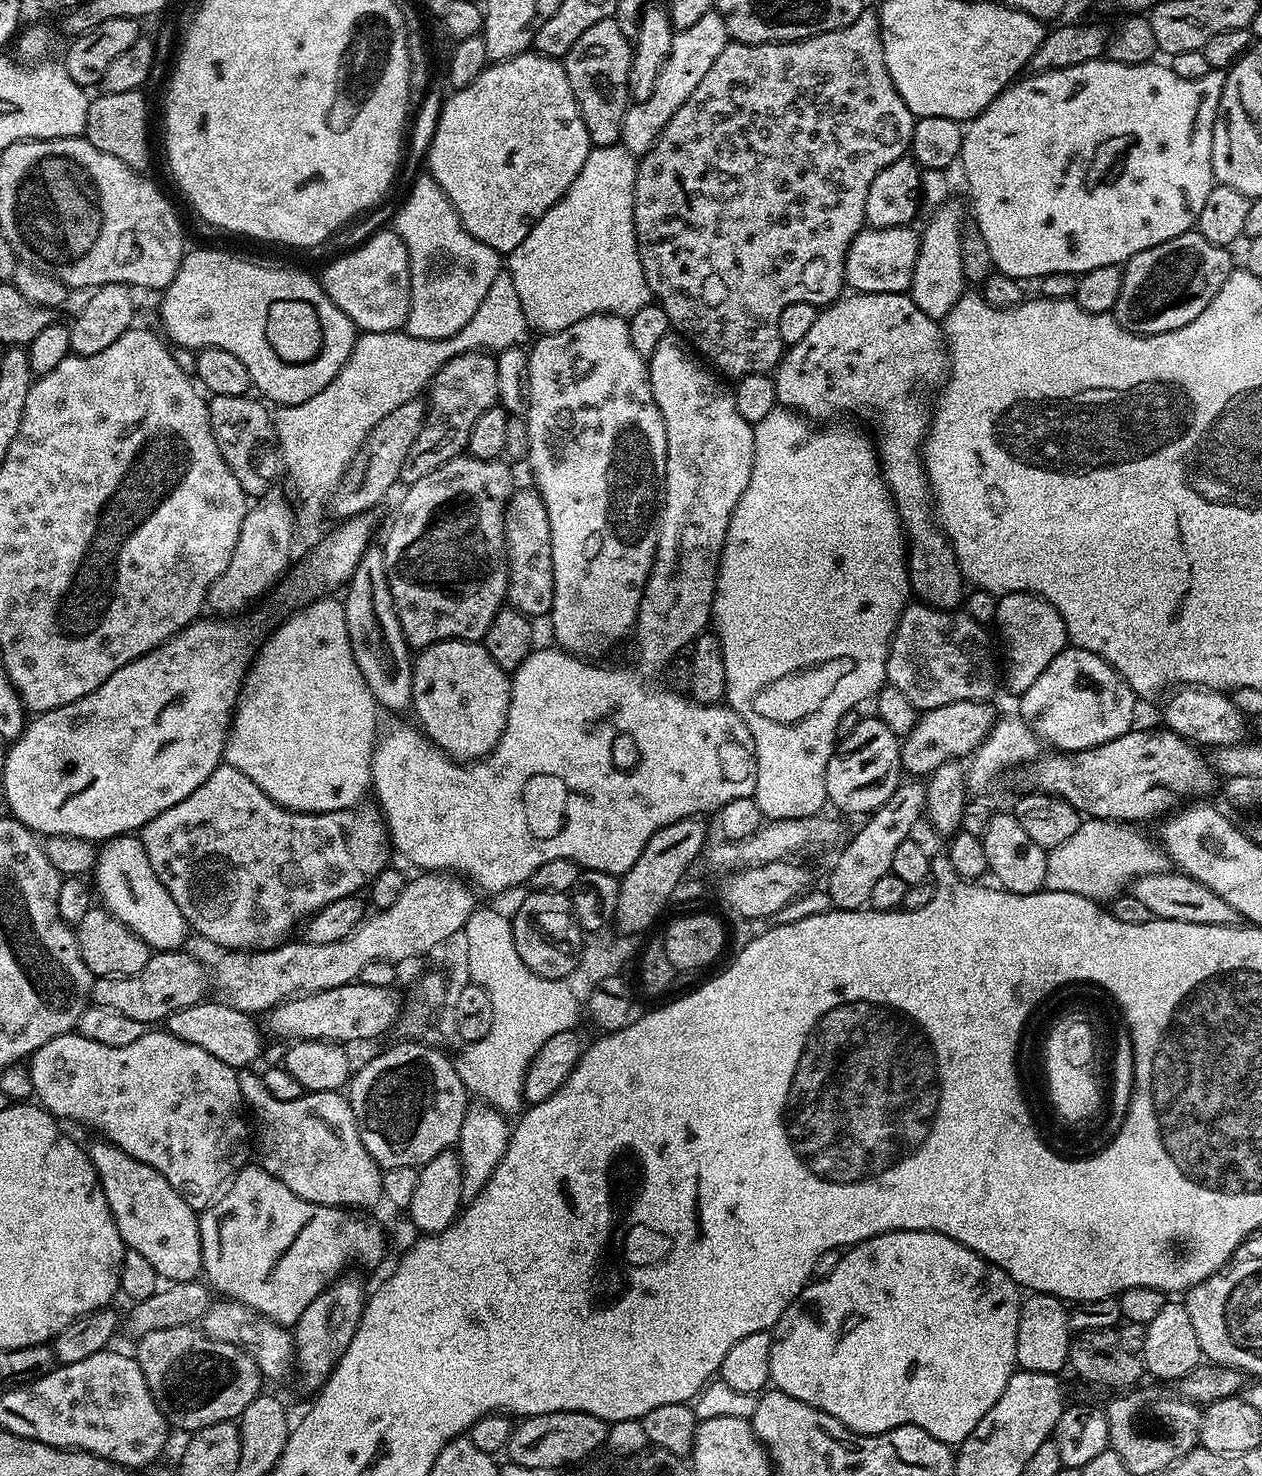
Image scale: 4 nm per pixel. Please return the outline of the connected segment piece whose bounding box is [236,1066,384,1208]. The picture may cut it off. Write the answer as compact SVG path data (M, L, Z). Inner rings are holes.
M253 1067L237 1071L239 1090L253 1125L260 1127L260 1166L306 1201L332 1207L374 1206L383 1199L383 1169L362 1145L352 1104L340 1092L276 1099Z

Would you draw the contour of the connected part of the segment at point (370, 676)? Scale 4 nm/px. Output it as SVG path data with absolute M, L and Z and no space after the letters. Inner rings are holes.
M369 546L362 554L352 579L346 585L342 600L346 610L347 633L358 670L370 687L371 696L381 709L392 712L409 711L413 696L412 650L408 647L386 578L386 558L383 547Z

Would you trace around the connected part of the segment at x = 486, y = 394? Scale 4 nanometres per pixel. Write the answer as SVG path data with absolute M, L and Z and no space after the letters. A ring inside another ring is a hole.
M485 351L458 354L458 358L450 358L450 362L438 370L426 389L430 403L424 413L424 425L410 446L410 454L406 454L406 462L402 462L401 485L407 486L418 482L418 478L426 478L426 474L438 470L438 466L450 462L467 449L474 422L478 422L486 410L497 407L499 401L496 359L495 355Z

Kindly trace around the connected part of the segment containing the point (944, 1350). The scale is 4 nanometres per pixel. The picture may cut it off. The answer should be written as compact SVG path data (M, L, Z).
M883 1232L860 1244L851 1245L841 1256L844 1257L821 1280L813 1279L808 1287L803 1288L798 1298L794 1298L792 1307L785 1310L782 1318L778 1318L772 1332L773 1348L770 1350L771 1383L779 1391L790 1394L790 1398L798 1398L798 1402L806 1402L838 1418L838 1422L855 1432L882 1434L898 1426L913 1424L926 1430L926 1434L938 1438L943 1444L958 1446L970 1434L970 1430L974 1430L974 1426L982 1422L986 1410L990 1410L990 1406L998 1402L1002 1390L1006 1390L1006 1382L1010 1382L1012 1373L1017 1371L1016 1343L1022 1303L1021 1289L1012 1281L1010 1274L988 1260L983 1260L974 1250L954 1242L954 1238L937 1232Z

